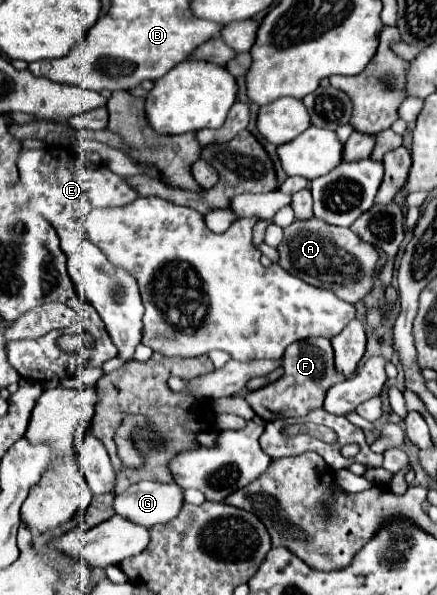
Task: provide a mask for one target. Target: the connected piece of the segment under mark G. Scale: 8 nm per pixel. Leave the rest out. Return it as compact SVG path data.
M136 482L114 498L114 512L140 526L154 526L172 520L184 504L182 488L160 482Z

